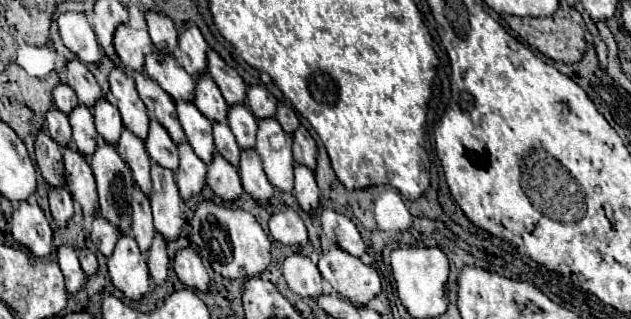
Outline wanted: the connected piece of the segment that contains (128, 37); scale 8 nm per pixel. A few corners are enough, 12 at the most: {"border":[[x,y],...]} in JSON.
{"border":[[120,25],[114,49],[124,67],[140,71],[152,51],[148,31]]}

